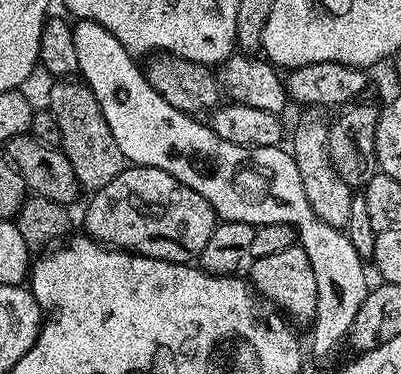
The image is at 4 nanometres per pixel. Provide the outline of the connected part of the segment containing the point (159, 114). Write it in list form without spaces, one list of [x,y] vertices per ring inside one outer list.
[[[85,22],[74,23],[75,47],[77,48],[77,64],[82,81],[97,96],[97,104],[101,104],[101,112],[109,124],[109,132],[113,132],[113,140],[117,140],[117,148],[121,148],[124,159],[132,166],[148,166],[161,168],[161,172],[169,172],[173,180],[181,180],[193,192],[205,196],[215,210],[216,219],[224,222],[240,222],[250,226],[265,224],[289,224],[294,226],[298,245],[306,250],[309,264],[313,264],[313,272],[317,276],[317,308],[310,323],[311,350],[319,358],[327,358],[342,342],[348,341],[353,320],[357,317],[357,308],[365,300],[369,289],[365,259],[357,254],[346,232],[325,224],[309,208],[309,200],[305,200],[305,184],[301,184],[301,172],[297,172],[295,157],[290,149],[282,145],[265,148],[245,148],[241,144],[229,144],[229,140],[221,140],[217,132],[211,130],[206,121],[181,112],[156,92],[147,79],[144,67],[138,66],[136,59],[101,24]]]

